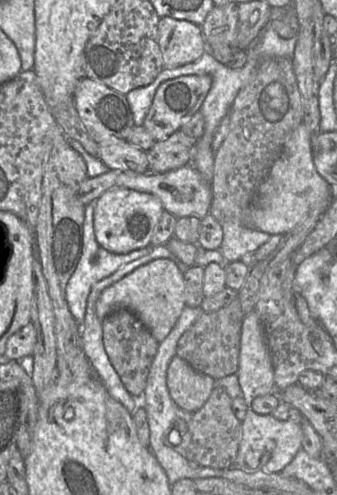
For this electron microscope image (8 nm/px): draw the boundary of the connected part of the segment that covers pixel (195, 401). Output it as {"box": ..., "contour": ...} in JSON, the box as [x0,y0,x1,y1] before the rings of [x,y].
{"box":[167,356,215,413],"contour":[[[174,356],[167,369],[167,387],[178,407],[195,413],[208,400],[215,387],[215,379],[194,370],[187,361]]]}

